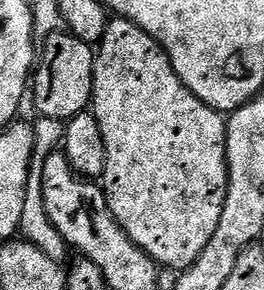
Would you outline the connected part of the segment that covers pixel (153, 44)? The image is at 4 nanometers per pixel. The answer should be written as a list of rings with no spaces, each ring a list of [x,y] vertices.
[[[119,17],[109,18],[108,28],[104,34],[104,40],[98,45],[96,51],[96,64],[94,65],[94,81],[92,82],[92,102],[90,110],[96,116],[98,125],[102,129],[102,141],[106,141],[106,169],[102,186],[104,194],[108,196],[110,213],[118,221],[130,241],[138,245],[150,256],[161,268],[171,269],[177,273],[187,271],[206,245],[210,245],[210,239],[214,237],[214,231],[218,229],[218,221],[222,221],[222,209],[226,205],[226,193],[228,192],[228,125],[225,116],[207,107],[186,84],[174,73],[174,65],[170,65],[170,57],[160,48],[160,43],[150,37],[138,25],[134,25],[129,19]]]

